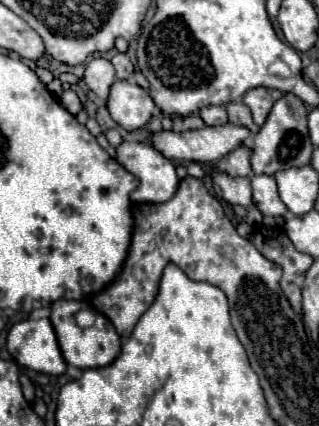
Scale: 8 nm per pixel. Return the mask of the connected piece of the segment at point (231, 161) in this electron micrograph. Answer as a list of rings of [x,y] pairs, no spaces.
[[[240,144],[238,148],[234,148],[226,156],[222,156],[216,162],[216,168],[230,174],[230,176],[246,176],[246,178],[250,178],[252,176],[250,158],[252,158],[252,148],[248,148],[246,144]]]

